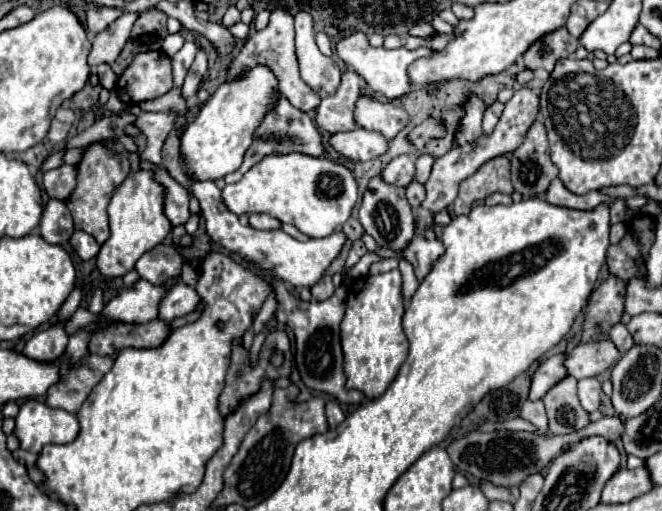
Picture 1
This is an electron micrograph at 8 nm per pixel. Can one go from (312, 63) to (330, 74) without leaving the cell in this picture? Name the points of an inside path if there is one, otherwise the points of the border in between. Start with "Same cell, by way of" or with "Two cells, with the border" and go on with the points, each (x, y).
Same cell, by way of (324, 63)

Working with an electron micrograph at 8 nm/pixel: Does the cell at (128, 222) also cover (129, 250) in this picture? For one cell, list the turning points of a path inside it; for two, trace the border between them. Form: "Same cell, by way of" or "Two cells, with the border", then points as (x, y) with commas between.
Same cell, by way of (128, 236)

